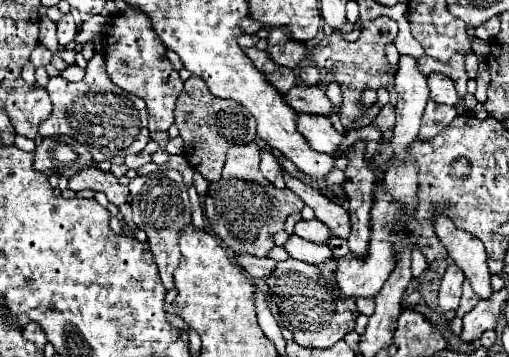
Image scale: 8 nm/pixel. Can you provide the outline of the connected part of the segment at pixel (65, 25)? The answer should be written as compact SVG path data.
M63 16L63 18L57 22L57 40L59 40L59 44L61 44L61 46L67 46L67 44L75 38L75 34L77 34L75 22Z

